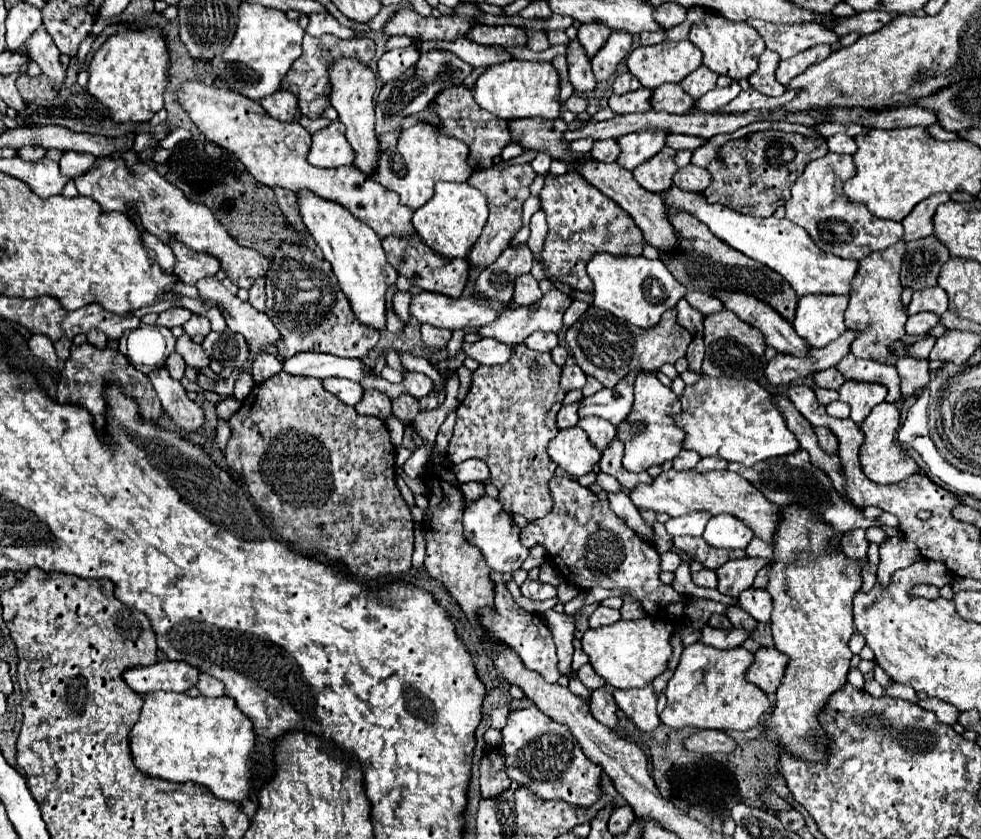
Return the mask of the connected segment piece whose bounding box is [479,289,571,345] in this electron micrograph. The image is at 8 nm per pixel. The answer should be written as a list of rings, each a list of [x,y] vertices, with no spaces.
[[[557,289],[543,293],[533,307],[509,307],[493,323],[479,329],[481,337],[493,337],[505,345],[517,345],[533,331],[559,333],[563,327],[563,313],[571,299]]]

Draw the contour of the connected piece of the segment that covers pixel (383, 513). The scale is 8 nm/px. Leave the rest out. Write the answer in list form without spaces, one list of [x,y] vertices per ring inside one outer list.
[[[279,371],[271,379],[259,383],[259,385],[255,385],[251,389],[251,393],[241,403],[241,409],[229,419],[229,425],[231,425],[231,439],[229,439],[229,443],[227,443],[225,451],[223,451],[225,459],[227,459],[227,465],[231,467],[231,471],[235,475],[239,475],[247,483],[251,499],[261,509],[261,513],[271,519],[271,527],[275,529],[277,537],[281,537],[283,541],[289,541],[299,551],[315,551],[315,549],[323,551],[327,557],[337,559],[343,565],[347,565],[347,569],[353,575],[357,575],[359,579],[373,581],[373,579],[377,579],[381,575],[387,575],[387,577],[393,577],[393,579],[403,579],[403,575],[411,569],[413,517],[411,517],[411,511],[409,511],[407,503],[401,499],[401,493],[399,493],[399,489],[395,485],[395,447],[391,445],[387,427],[385,427],[385,423],[381,419],[359,415],[351,405],[345,405],[335,395],[329,395],[321,387],[321,381],[315,379],[315,377],[289,375],[285,371]]]

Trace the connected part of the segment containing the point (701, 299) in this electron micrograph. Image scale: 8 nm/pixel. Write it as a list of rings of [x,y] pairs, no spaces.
[[[691,291],[691,293],[687,293],[685,299],[689,301],[691,307],[695,307],[697,311],[701,311],[703,315],[709,315],[709,313],[713,313],[713,311],[721,311],[721,309],[723,309],[723,305],[719,303],[717,297],[711,297],[711,295],[705,295],[705,293]]]

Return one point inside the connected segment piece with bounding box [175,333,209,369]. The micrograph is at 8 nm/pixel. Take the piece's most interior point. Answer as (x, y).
(193, 354)

